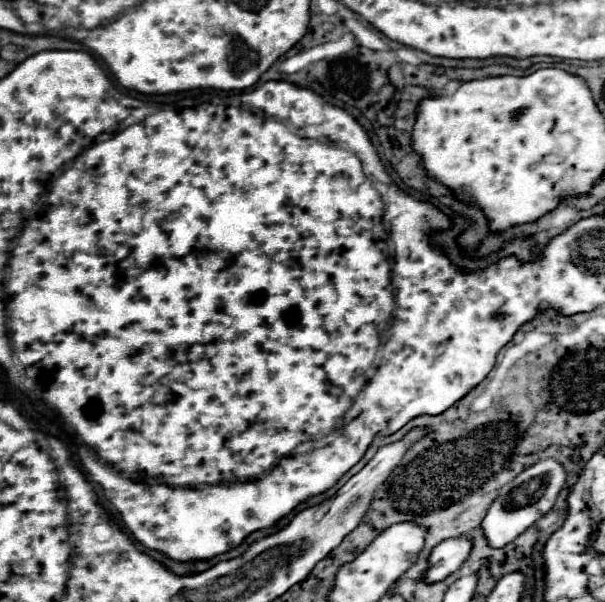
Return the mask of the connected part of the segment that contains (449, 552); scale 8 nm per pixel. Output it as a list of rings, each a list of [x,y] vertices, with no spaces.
[[[450,538],[440,542],[432,554],[430,554],[430,570],[428,570],[428,582],[438,582],[450,576],[460,568],[460,564],[470,556],[472,552],[472,540],[462,538]]]

